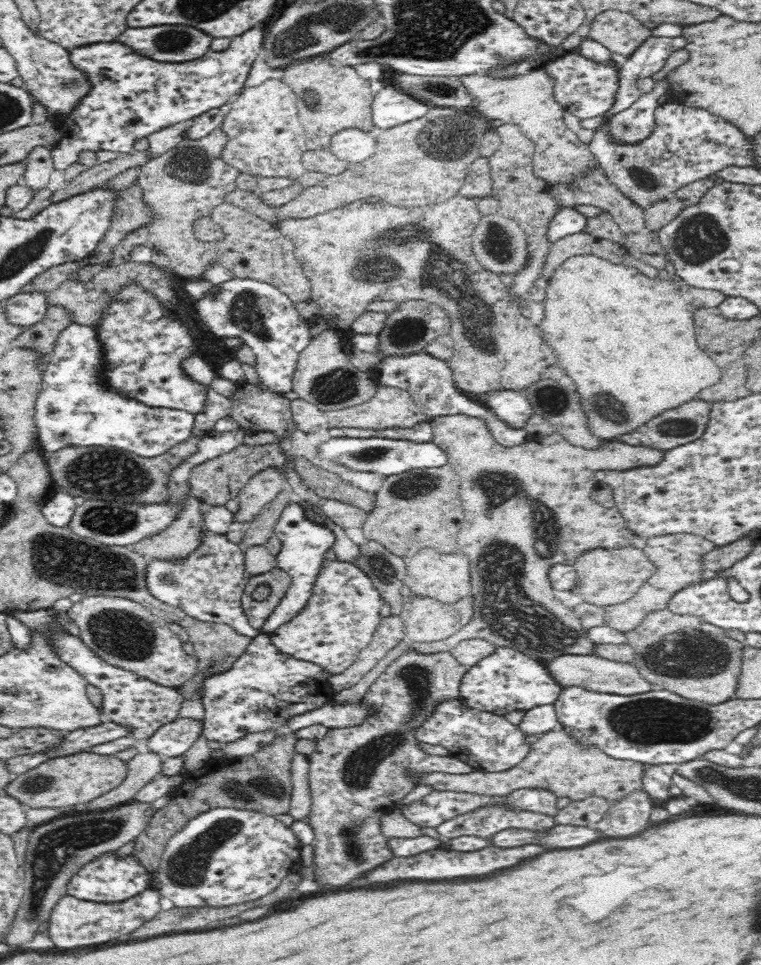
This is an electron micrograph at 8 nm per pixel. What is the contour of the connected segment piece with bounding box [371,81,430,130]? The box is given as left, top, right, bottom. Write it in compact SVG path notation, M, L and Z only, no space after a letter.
M393 81L384 82L384 88L374 96L373 104L373 123L382 130L422 118L430 110L428 103L394 88Z

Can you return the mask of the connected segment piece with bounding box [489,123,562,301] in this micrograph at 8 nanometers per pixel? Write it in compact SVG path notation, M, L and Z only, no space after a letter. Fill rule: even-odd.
M502 123L496 130L501 136L501 145L489 158L493 180L492 195L500 200L501 216L514 220L521 226L526 238L531 241L531 247L528 248L530 251L528 266L520 274L513 276L512 288L509 288L509 292L516 301L518 296L528 295L534 283L542 278L542 272L546 266L545 260L552 246L552 241L548 241L548 228L562 207L558 205L560 201L551 193L550 184L534 174L535 144L519 129L519 126L513 123Z

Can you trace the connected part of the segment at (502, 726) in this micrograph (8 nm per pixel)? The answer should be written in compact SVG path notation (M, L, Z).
M462 700L442 702L415 733L419 742L442 746L452 753L450 756L486 772L502 772L516 766L531 748L531 740L517 725L502 716L469 708Z

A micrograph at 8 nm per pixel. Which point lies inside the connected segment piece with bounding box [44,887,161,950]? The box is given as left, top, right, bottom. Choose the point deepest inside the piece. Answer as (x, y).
(74, 922)

